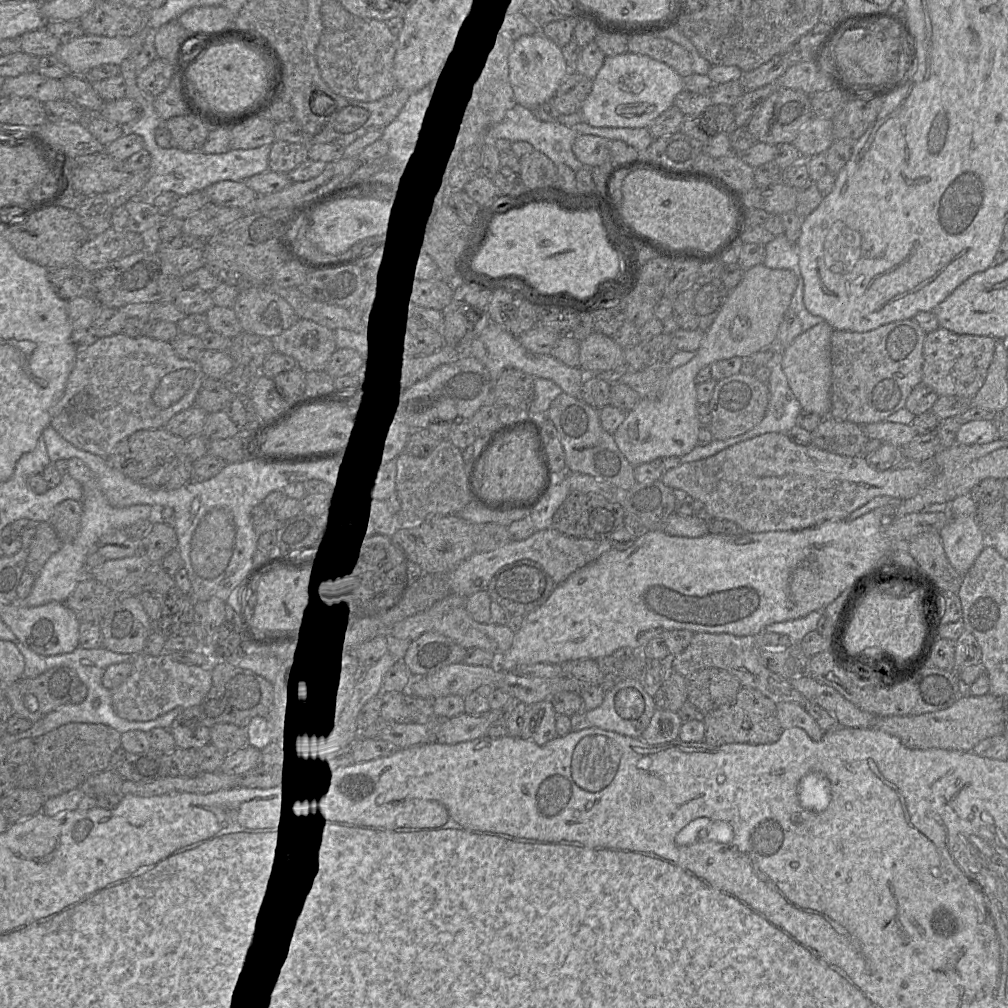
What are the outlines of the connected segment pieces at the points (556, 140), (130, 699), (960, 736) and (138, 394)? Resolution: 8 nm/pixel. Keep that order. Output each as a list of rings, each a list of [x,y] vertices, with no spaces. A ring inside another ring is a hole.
[[[516,104],[507,111],[504,119],[488,132],[488,143],[494,143],[498,139],[506,139],[510,142],[528,142],[534,148],[546,155],[555,165],[566,165],[575,172],[584,166],[573,153],[573,144],[579,135],[573,128],[583,121],[580,111],[569,115],[560,115],[557,121],[543,122],[535,117],[533,112]]]
[[[143,652],[133,658],[131,675],[112,691],[115,713],[128,721],[151,721],[175,708],[199,706],[212,685],[210,666],[181,663],[171,654],[151,656]]]
[[[991,694],[962,696],[951,707],[914,716],[877,717],[875,728],[898,737],[908,748],[972,751],[982,740],[1005,733],[1006,711],[1002,700]]]
[[[117,333],[108,337],[98,338],[89,347],[79,350],[76,355],[74,368],[69,375],[62,398],[51,410],[50,425],[68,442],[75,447],[101,456],[105,459],[109,457],[116,445],[123,439],[141,430],[154,430],[164,428],[168,421],[176,414],[196,405],[196,398],[202,387],[206,376],[201,365],[196,360],[187,360],[177,355],[169,342],[156,340],[148,335],[141,337],[129,337],[124,333]]]

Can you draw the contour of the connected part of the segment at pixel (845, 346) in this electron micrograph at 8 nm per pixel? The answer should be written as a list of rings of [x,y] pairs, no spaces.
[[[914,319],[882,325],[867,332],[834,330],[831,335],[831,414],[830,416],[859,425],[885,421],[906,405],[913,389],[922,382],[924,341],[927,333]]]

